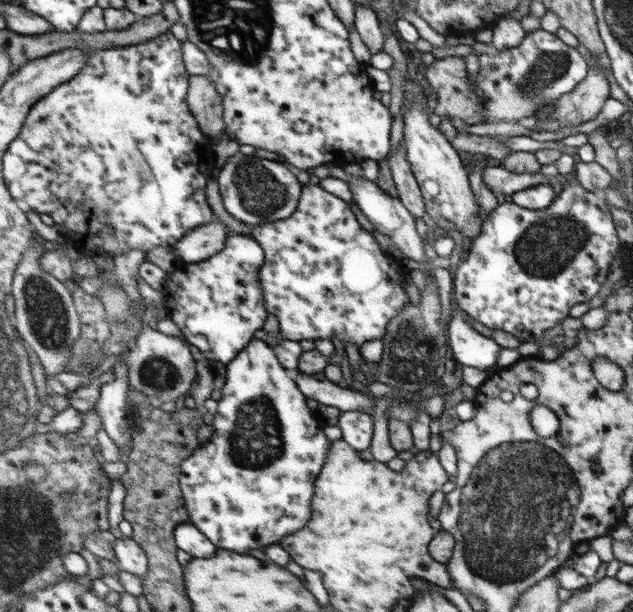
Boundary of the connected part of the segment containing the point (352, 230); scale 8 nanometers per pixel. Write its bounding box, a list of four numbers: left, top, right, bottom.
[251,184,410,346]

